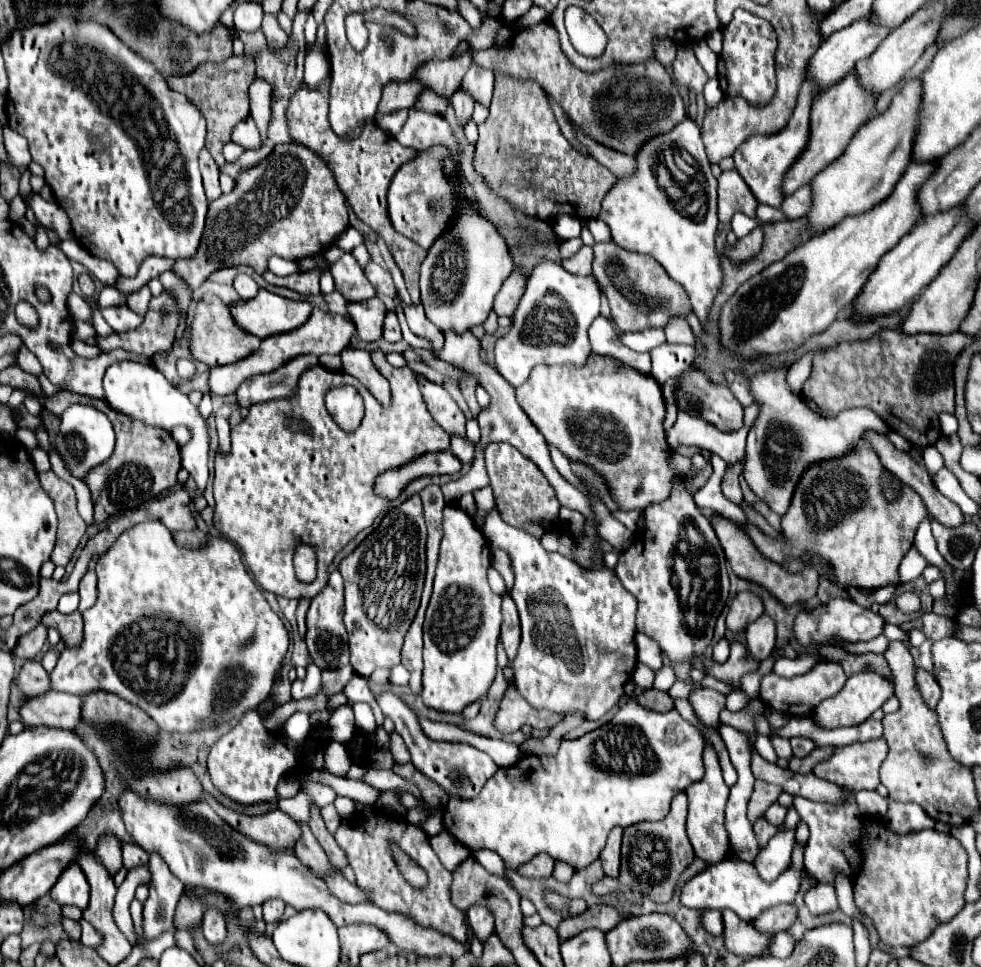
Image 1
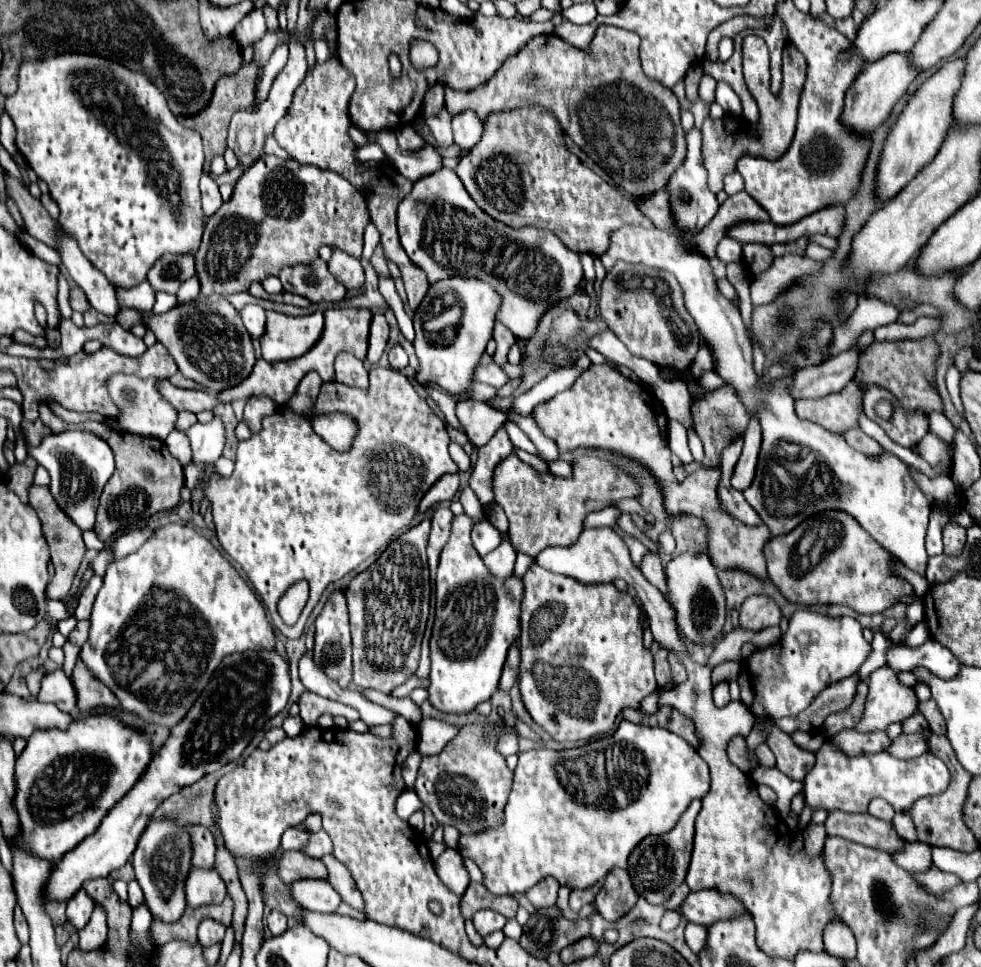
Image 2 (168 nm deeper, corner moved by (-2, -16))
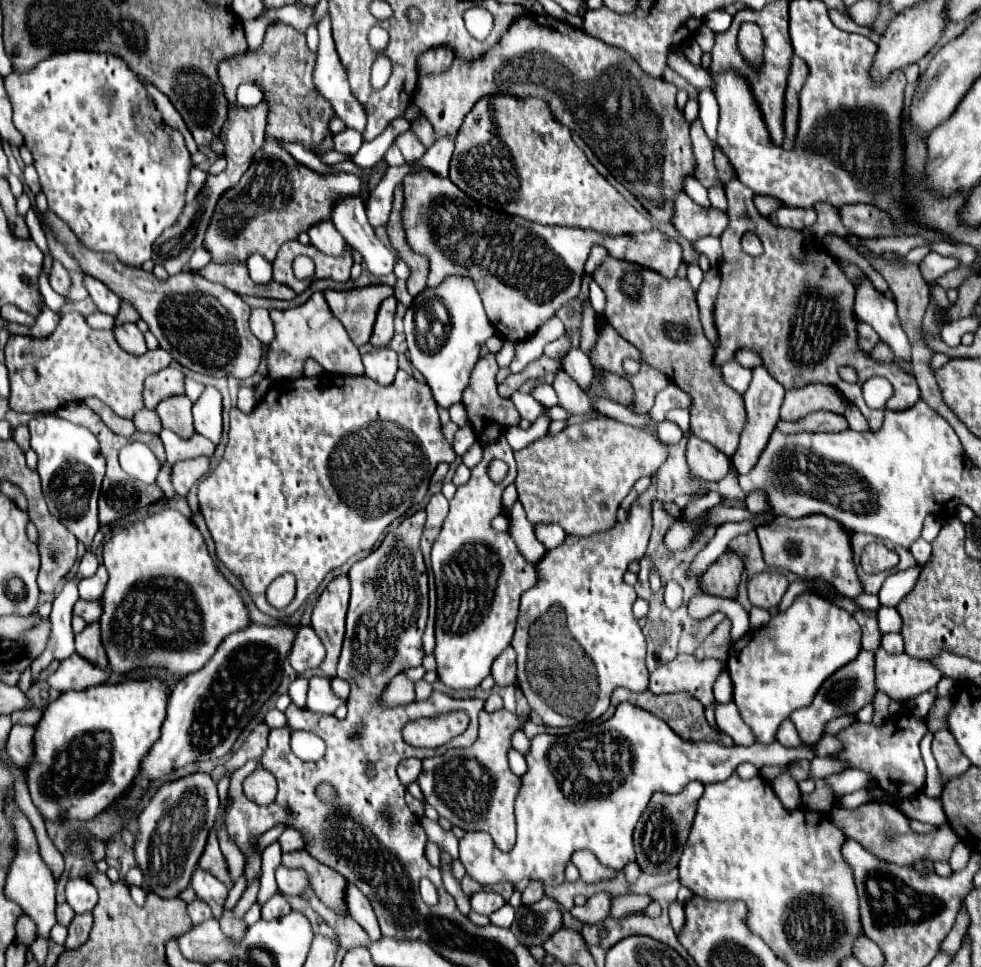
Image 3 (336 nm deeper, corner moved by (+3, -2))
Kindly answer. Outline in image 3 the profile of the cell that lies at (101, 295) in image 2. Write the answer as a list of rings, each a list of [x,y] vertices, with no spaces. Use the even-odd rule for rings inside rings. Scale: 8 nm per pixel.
[[[84,274],[84,286],[100,312],[116,316],[118,306],[120,306],[120,298],[114,292],[110,292],[102,282],[94,280],[94,276],[90,276],[90,274]]]

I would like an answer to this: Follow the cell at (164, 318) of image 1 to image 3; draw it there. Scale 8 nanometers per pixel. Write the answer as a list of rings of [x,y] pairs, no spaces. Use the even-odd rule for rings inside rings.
[[[78,312],[62,314],[58,328],[46,338],[30,338],[14,334],[6,344],[6,366],[10,372],[10,408],[16,412],[50,412],[70,400],[84,400],[88,396],[100,398],[118,416],[132,418],[142,410],[142,386],[146,376],[166,368],[172,356],[164,348],[148,350],[142,356],[128,354],[118,348],[110,330],[94,330]],[[36,362],[36,382],[26,384],[22,378],[24,364]]]

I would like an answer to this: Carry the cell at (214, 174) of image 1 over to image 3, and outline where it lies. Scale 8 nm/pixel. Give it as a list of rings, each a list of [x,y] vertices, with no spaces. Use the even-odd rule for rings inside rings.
[[[200,168],[190,170],[190,184],[186,190],[186,202],[192,202],[198,196],[198,190],[202,190],[202,184],[206,184],[206,172],[202,172]]]

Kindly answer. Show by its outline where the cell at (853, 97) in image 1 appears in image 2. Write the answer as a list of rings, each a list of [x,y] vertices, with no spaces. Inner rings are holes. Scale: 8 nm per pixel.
[[[891,52],[875,62],[871,62],[855,80],[851,90],[847,92],[845,98],[845,112],[843,112],[843,122],[863,134],[873,132],[893,110],[897,100],[905,96],[909,84],[917,78],[919,70],[909,62],[907,58],[909,52]]]

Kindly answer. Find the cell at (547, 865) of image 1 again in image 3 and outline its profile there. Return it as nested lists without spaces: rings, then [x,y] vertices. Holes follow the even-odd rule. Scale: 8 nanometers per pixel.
[[[532,880],[526,890],[522,892],[522,904],[534,904],[544,896],[544,884],[538,880]]]

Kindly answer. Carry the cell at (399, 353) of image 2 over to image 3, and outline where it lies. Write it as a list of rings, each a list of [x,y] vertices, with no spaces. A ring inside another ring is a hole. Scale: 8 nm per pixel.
[[[390,346],[364,354],[362,362],[364,362],[366,374],[374,378],[378,384],[390,384],[398,370],[398,354]]]

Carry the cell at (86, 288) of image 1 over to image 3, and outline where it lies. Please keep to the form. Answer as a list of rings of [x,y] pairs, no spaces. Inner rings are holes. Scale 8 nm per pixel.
[[[54,260],[54,266],[52,266],[52,274],[50,274],[50,286],[54,288],[54,292],[62,294],[62,296],[68,296],[70,292],[70,276],[68,276],[68,270],[58,262]]]

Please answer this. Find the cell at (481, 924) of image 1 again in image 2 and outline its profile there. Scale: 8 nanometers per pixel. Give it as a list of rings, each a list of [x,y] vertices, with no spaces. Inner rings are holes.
[[[479,910],[475,916],[473,916],[473,924],[475,924],[475,928],[477,928],[477,932],[481,934],[481,936],[487,936],[487,934],[491,934],[491,932],[495,932],[495,930],[501,930],[503,926],[505,926],[505,918],[501,916],[501,914],[497,914],[497,912],[491,912],[491,910]]]

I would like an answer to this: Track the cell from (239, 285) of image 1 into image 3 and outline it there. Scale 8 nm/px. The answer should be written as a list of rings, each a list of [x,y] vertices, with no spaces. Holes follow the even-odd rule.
[[[252,308],[250,314],[250,328],[254,332],[254,336],[262,342],[262,344],[270,344],[274,338],[274,328],[268,316],[266,308]]]

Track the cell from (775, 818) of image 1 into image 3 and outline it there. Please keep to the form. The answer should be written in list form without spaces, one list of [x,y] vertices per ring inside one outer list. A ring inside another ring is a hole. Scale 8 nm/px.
[[[844,768],[842,772],[836,772],[836,774],[830,774],[824,778],[824,782],[832,788],[834,794],[850,794],[850,792],[856,792],[856,790],[862,790],[866,786],[872,784],[872,778],[870,774],[862,772],[862,770],[856,770],[856,768]]]

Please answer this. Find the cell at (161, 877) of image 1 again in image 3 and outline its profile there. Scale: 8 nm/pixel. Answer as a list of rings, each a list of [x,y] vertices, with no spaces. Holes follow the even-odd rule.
[[[196,772],[186,778],[166,782],[150,798],[148,806],[138,816],[138,830],[134,842],[134,856],[144,874],[144,886],[160,898],[178,896],[196,870],[198,858],[204,850],[206,836],[212,830],[218,808],[216,784],[210,774]]]

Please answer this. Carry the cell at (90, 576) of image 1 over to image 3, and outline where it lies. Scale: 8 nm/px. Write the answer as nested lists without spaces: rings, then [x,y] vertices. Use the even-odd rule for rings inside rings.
[[[100,562],[98,570],[94,576],[90,578],[82,578],[78,582],[78,590],[80,590],[80,598],[82,600],[98,600],[104,592],[104,586],[106,586],[106,580],[108,580],[108,572],[104,568],[104,564]]]

